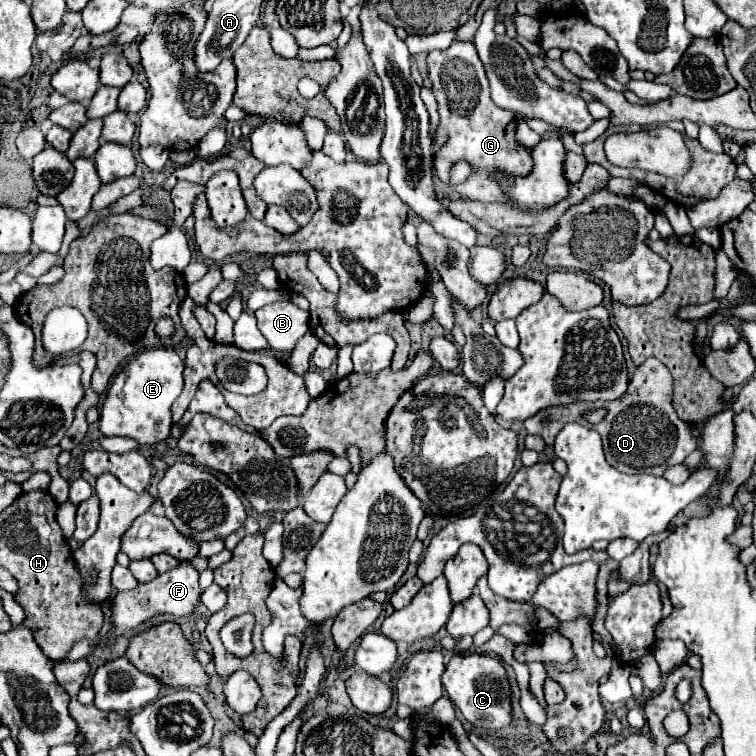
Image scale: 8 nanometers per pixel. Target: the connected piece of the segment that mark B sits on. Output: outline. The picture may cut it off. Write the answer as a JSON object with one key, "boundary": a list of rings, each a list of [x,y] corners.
{"boundary":[[[291,299],[275,301],[255,311],[261,335],[273,349],[291,351],[299,337],[309,331],[309,315],[301,311]]]}

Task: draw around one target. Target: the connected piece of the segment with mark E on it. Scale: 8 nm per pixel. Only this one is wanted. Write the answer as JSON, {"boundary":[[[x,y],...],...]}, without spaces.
{"boundary":[[[173,349],[141,351],[129,359],[115,375],[107,397],[101,405],[99,431],[105,437],[131,437],[141,445],[153,445],[165,441],[171,433],[171,405],[183,389],[183,359]]]}

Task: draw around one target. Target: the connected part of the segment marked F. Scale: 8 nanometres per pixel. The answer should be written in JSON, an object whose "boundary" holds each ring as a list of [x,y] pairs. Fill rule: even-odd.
{"boundary":[[[183,561],[179,567],[167,573],[161,573],[159,577],[155,577],[153,581],[145,585],[137,585],[131,591],[117,593],[111,603],[111,611],[113,611],[111,621],[113,621],[115,631],[109,633],[109,637],[121,637],[133,627],[141,625],[145,619],[155,617],[157,613],[171,613],[175,617],[191,617],[195,613],[195,605],[199,603],[199,593],[201,593],[199,573],[187,561]]]}

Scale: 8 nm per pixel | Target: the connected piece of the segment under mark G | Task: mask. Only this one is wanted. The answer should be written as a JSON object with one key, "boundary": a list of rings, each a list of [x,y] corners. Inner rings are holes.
{"boundary":[[[453,41],[445,51],[431,51],[427,57],[427,69],[429,69],[429,79],[433,83],[433,93],[437,97],[439,115],[441,115],[437,139],[433,143],[435,147],[433,167],[439,179],[445,185],[451,185],[449,183],[451,163],[455,163],[457,159],[467,159],[479,171],[471,175],[465,183],[451,185],[451,187],[457,193],[461,193],[463,199],[483,201],[483,203],[491,203],[491,201],[503,203],[503,193],[499,191],[499,185],[493,181],[491,171],[499,167],[509,175],[529,175],[533,167],[531,149],[523,147],[515,139],[515,127],[521,121],[519,115],[511,111],[503,111],[491,101],[485,69],[477,57],[473,43]]]}

